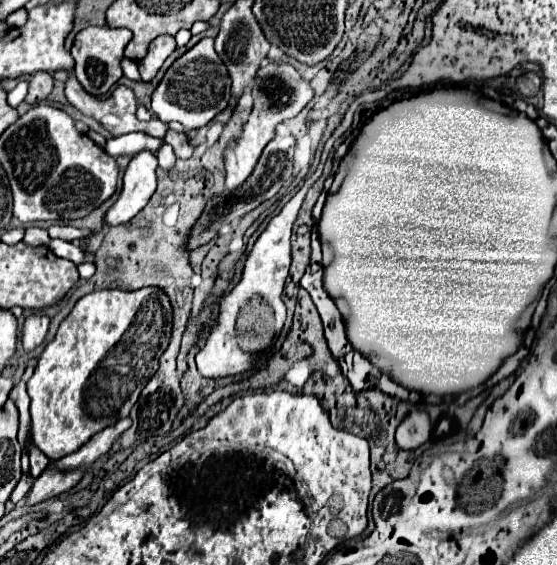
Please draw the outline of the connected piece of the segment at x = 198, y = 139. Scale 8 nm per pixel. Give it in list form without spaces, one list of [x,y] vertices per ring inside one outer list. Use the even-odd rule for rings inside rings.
[[[207,125],[207,127],[203,127],[203,129],[197,129],[197,131],[185,131],[185,133],[187,133],[189,143],[191,143],[193,147],[203,145],[203,143],[207,141],[207,129],[209,129],[209,125]]]

